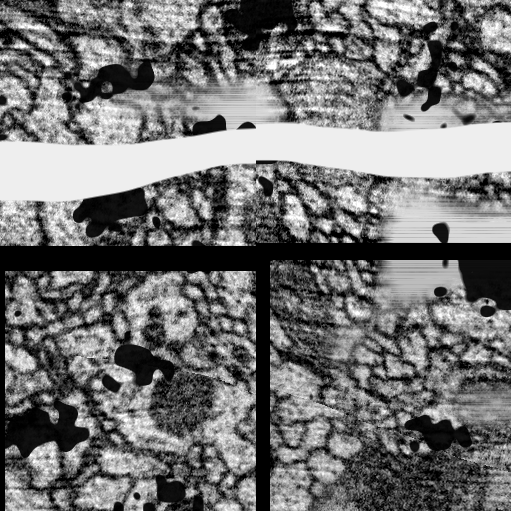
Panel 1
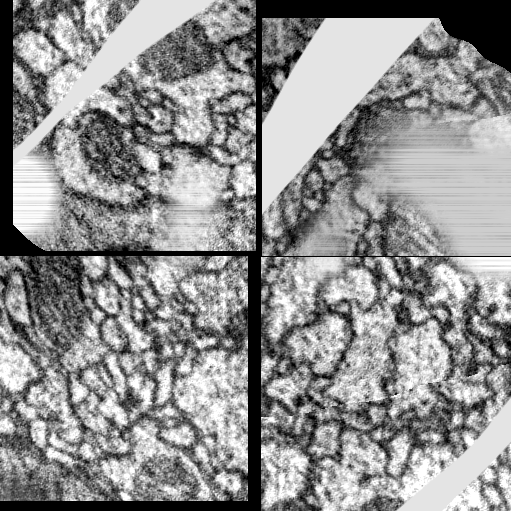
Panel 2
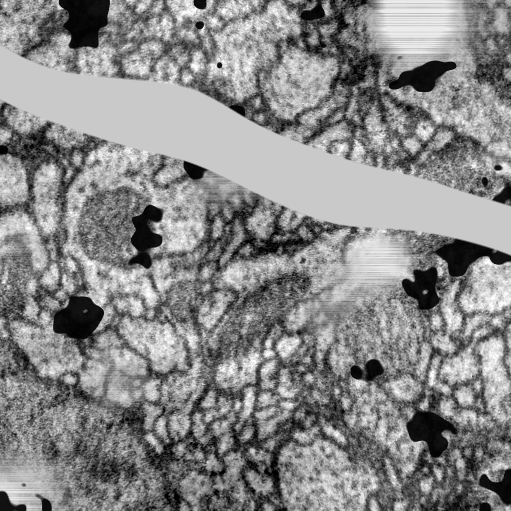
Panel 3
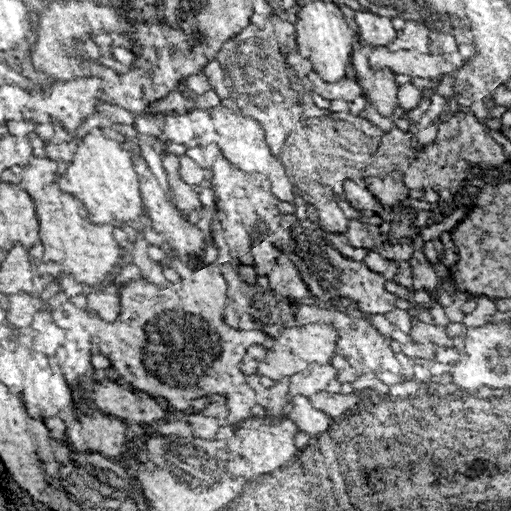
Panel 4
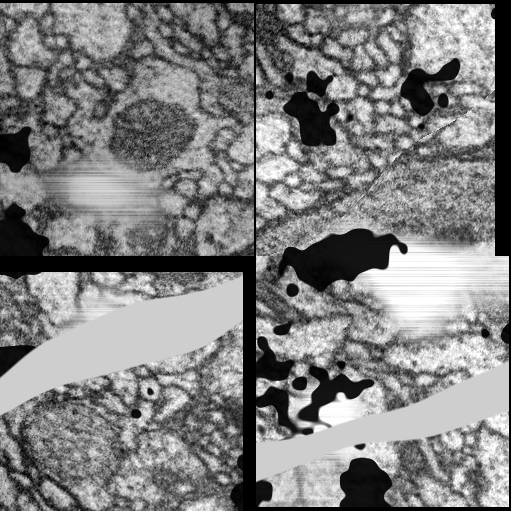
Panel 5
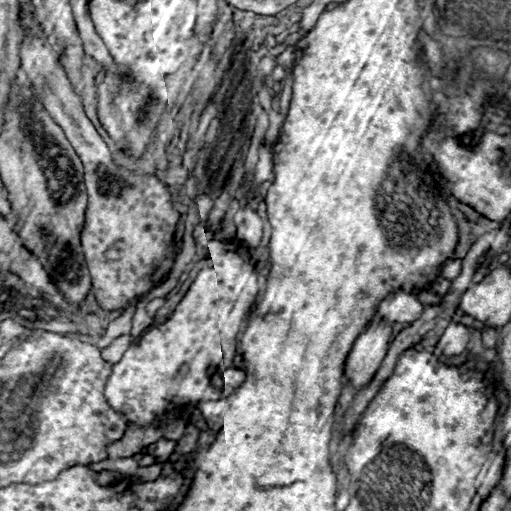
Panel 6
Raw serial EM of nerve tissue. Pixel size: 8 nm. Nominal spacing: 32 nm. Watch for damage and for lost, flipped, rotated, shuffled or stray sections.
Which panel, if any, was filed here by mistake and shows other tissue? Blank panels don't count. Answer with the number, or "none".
6

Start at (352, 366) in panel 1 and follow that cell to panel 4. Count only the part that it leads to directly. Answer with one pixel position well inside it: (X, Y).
(381, 323)

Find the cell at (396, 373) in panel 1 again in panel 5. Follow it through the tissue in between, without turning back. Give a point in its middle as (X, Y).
(386, 125)

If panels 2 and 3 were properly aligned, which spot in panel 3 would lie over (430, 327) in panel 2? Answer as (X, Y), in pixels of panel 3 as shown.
(327, 66)

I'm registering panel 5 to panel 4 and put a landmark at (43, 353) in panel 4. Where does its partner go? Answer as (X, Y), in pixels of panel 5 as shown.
(53, 124)

